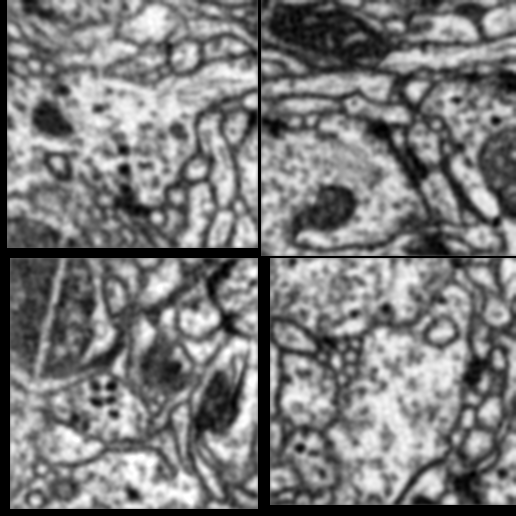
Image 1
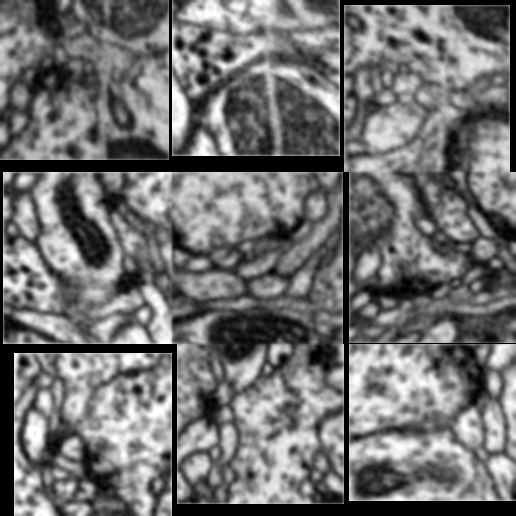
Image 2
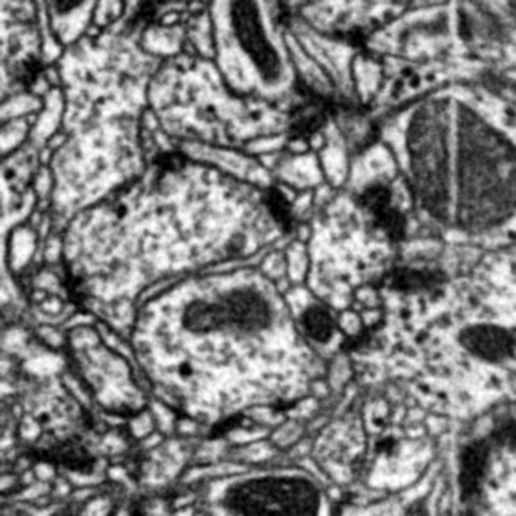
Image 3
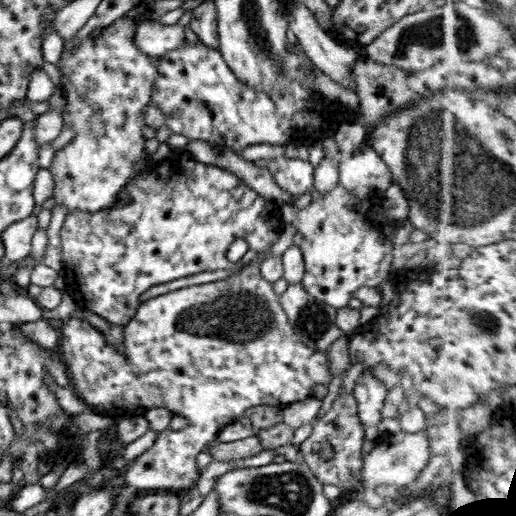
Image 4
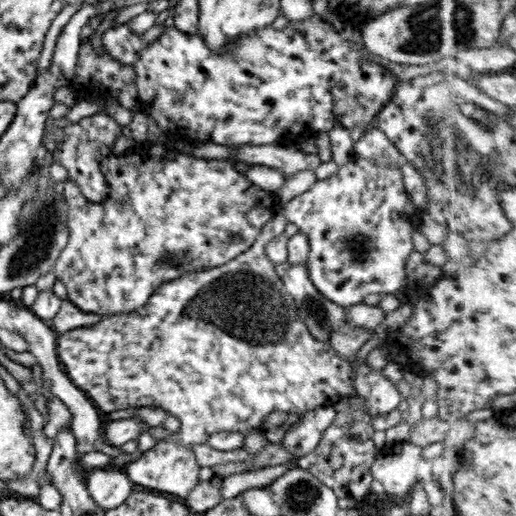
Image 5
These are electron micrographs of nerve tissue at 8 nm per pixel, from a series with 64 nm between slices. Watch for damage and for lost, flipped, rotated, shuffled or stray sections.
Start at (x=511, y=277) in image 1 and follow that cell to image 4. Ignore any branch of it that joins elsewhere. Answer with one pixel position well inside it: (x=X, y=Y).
(x=17, y=238)

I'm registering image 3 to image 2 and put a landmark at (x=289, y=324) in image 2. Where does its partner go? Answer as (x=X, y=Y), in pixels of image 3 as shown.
(x=293, y=486)

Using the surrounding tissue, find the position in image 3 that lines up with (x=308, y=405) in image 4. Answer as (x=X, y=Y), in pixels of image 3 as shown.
(x=313, y=407)

